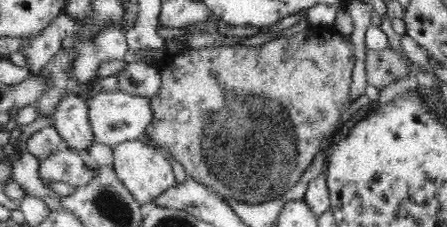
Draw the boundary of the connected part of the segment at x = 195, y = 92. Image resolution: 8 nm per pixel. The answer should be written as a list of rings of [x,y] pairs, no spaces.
[[[320,25],[309,26],[301,34],[273,39],[263,45],[189,48],[186,52],[168,55],[160,66],[161,86],[150,100],[155,114],[151,124],[146,128],[150,144],[167,157],[170,154],[170,158],[181,163],[188,178],[212,189],[221,197],[233,198],[238,200],[239,204],[263,204],[264,201],[279,200],[279,196],[285,196],[299,182],[300,176],[303,176],[319,151],[321,140],[331,133],[347,108],[354,64],[354,45],[349,35],[340,34],[333,28]]]

